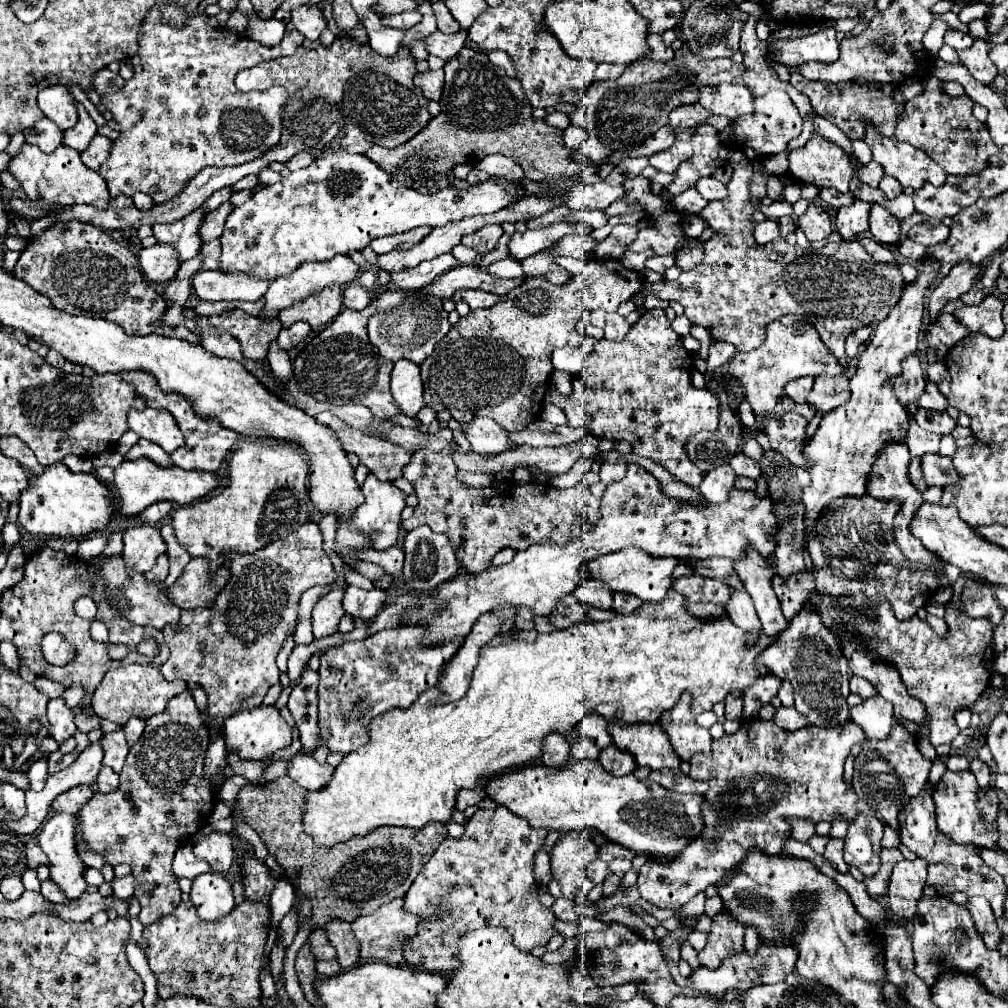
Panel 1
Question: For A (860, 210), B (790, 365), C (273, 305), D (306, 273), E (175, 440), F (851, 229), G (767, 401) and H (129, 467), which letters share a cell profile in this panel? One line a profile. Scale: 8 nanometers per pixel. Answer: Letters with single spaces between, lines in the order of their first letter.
A F
B G
C D
E
H

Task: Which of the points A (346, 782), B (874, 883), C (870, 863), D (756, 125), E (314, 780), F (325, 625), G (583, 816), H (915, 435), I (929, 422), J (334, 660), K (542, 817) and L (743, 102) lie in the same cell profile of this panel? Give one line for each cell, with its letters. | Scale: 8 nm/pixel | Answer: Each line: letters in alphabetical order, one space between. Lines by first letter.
A
B
C
D
E
F
G K
H
I
J
L

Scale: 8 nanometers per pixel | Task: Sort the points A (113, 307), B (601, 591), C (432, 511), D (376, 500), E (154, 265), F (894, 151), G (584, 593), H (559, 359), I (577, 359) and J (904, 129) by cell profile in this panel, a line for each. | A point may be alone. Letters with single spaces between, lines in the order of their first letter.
A
B G
C
D
E
F
H I
J

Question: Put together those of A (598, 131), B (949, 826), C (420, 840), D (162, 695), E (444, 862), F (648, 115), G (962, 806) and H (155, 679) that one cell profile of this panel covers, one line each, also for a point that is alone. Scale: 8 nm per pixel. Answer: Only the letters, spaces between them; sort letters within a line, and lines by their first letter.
A F
B G
C
D H
E

